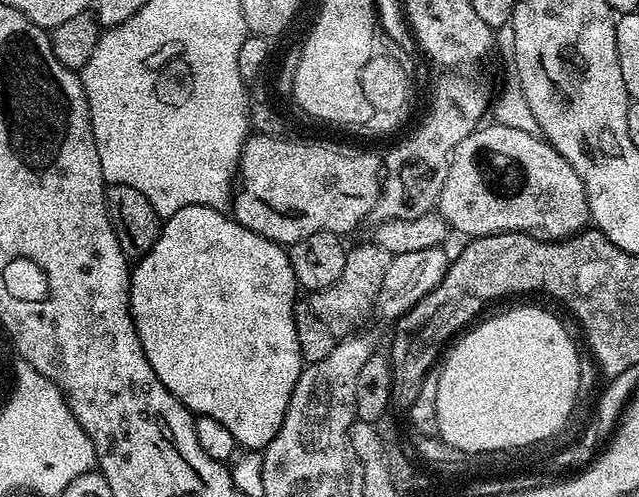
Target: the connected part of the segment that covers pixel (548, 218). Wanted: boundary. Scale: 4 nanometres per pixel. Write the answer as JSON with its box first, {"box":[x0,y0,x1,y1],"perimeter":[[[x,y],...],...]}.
{"box":[437,121,591,239],"perimeter":[[[491,121],[469,133],[456,152],[452,167],[445,179],[437,204],[438,214],[452,232],[460,231],[463,237],[496,235],[502,231],[525,231],[544,239],[569,239],[588,226],[591,214],[585,197],[581,177],[573,173],[573,165],[553,149],[544,138],[533,137],[524,130],[513,129]]]}

